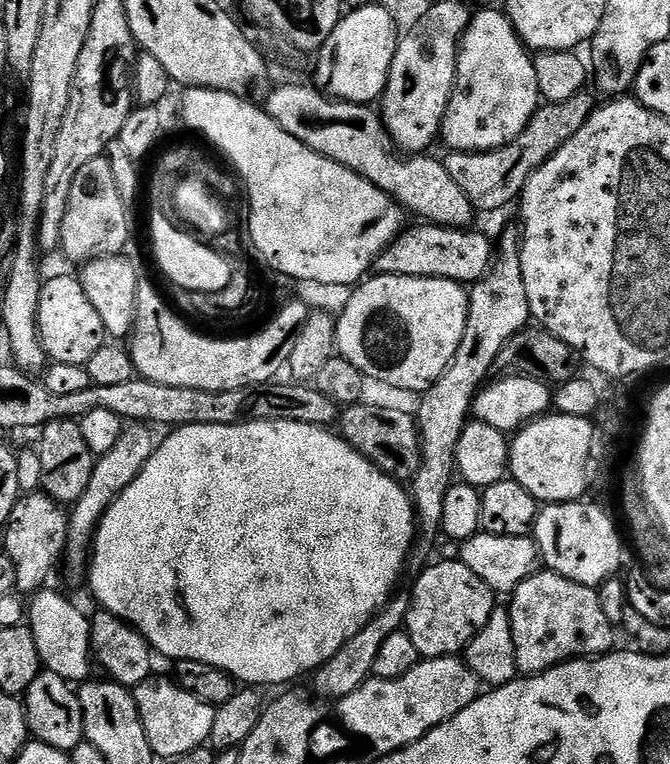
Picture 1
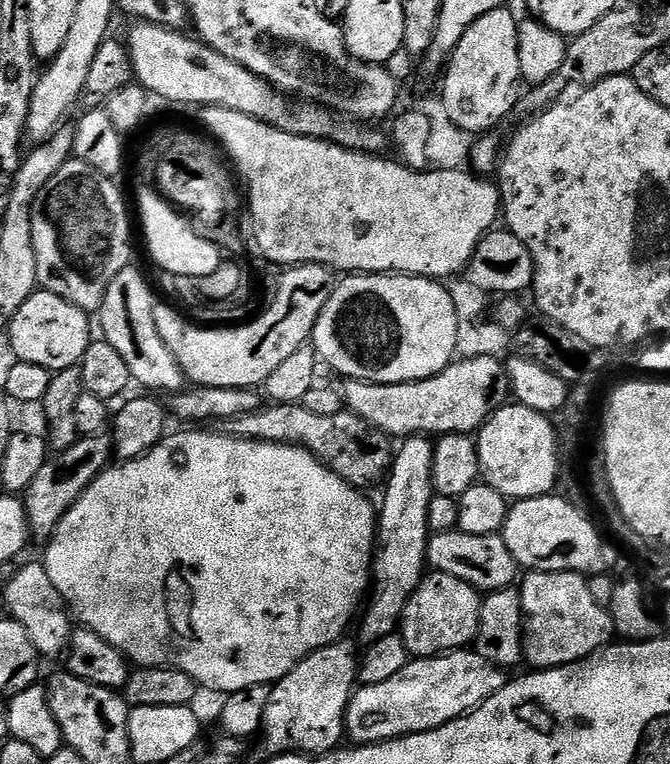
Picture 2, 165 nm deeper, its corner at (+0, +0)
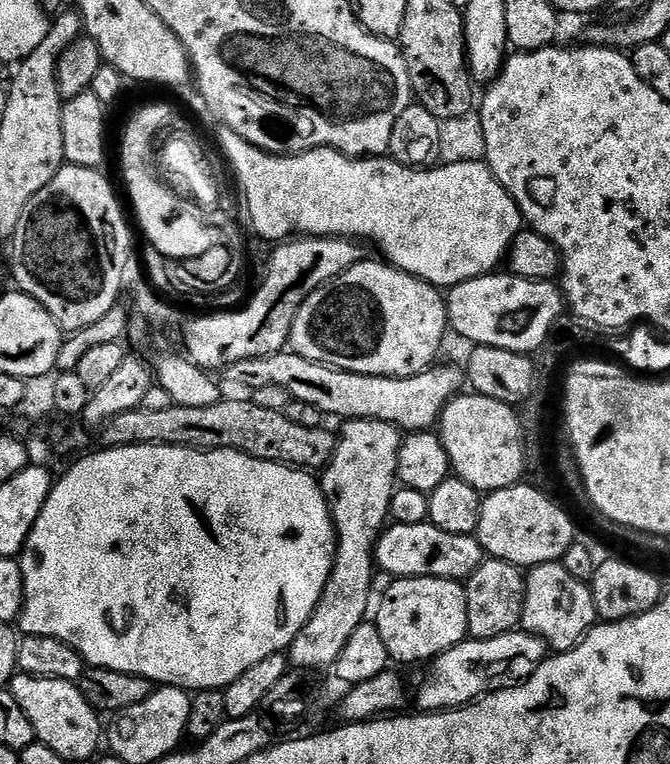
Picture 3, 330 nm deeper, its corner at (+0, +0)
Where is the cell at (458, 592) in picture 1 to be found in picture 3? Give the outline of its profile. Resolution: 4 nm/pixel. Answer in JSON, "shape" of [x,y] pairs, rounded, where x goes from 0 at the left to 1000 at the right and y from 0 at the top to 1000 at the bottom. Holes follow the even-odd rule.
{"shape":[[[604,754],[587,758],[584,763],[567,792],[564,785],[558,796],[558,815],[564,830],[570,830],[570,840],[576,840],[581,865],[599,864],[603,869],[643,866],[696,836],[699,805],[688,760]]]}

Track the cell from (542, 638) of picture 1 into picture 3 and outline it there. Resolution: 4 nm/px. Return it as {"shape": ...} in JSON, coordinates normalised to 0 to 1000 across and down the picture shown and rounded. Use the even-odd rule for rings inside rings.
{"shape":[[[840,737],[801,738],[787,745],[782,760],[781,826],[810,838],[825,855],[849,853],[872,839],[873,830],[893,815],[884,771],[845,746]]]}

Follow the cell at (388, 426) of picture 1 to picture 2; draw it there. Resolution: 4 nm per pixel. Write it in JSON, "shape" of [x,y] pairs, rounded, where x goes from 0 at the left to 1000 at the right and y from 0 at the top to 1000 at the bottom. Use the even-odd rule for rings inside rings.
{"shape":[[[401,527],[384,539],[339,551],[337,565],[361,576],[396,576],[404,581],[439,581],[443,586],[457,586],[518,634],[539,641],[549,641],[554,634],[566,635],[585,611],[588,581],[579,567],[518,537],[504,542],[463,542],[452,527]]]}

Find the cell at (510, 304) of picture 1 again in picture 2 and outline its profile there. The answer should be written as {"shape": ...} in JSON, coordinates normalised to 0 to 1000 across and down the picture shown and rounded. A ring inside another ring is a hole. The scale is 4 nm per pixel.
{"shape":[[[616,568],[599,581],[603,582],[599,586],[596,582],[585,598],[585,611],[581,613],[576,632],[572,635],[573,651],[567,660],[564,654],[561,721],[555,729],[552,779],[536,808],[537,832],[545,844],[557,843],[564,835],[587,831],[593,826],[597,805],[606,798],[606,788],[612,788],[618,772],[636,753],[642,700],[639,668],[648,648],[648,581],[633,568]]]}

